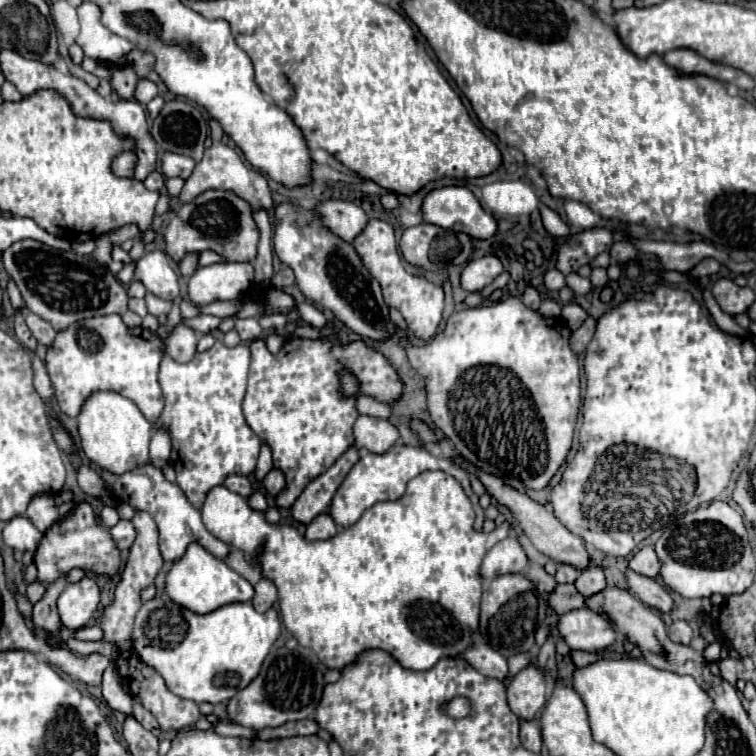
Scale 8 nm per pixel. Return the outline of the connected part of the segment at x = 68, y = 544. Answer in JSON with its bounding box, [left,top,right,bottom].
[35,502,121,584]

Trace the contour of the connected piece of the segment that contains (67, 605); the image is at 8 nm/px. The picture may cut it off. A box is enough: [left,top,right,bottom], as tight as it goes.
[57,576,101,630]

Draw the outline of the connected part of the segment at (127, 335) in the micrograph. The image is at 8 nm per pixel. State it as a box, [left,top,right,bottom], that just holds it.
[47,314,163,424]

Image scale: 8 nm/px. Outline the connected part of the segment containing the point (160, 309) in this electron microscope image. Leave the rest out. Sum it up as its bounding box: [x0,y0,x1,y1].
[145,292,173,322]

